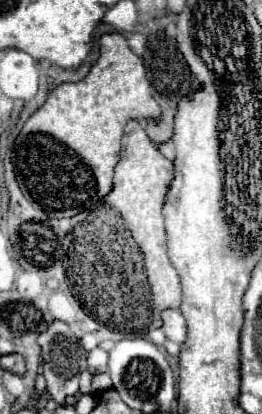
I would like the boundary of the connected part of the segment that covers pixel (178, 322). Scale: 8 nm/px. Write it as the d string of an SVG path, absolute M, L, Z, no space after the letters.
M167 309L167 311L163 311L161 317L163 317L161 331L165 333L165 337L179 343L179 345L185 343L187 327L185 327L185 319L183 319L181 311L179 309Z

